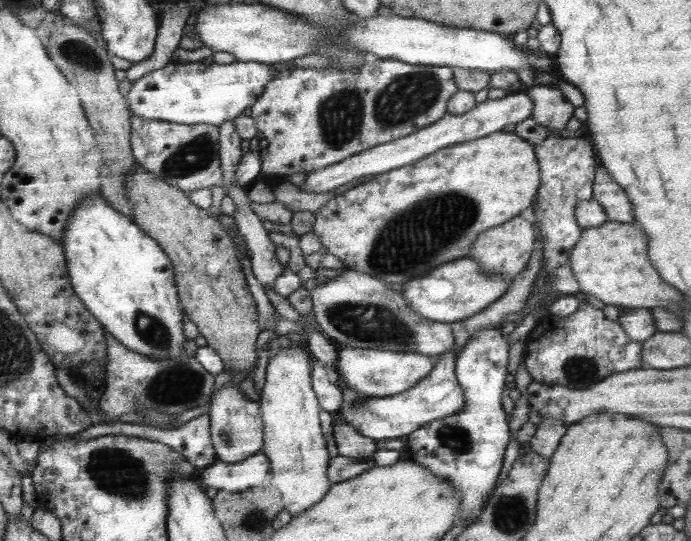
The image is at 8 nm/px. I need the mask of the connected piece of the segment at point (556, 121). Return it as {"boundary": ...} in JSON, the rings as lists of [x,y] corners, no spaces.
{"boundary":[[[535,84],[524,91],[532,103],[530,118],[533,118],[539,126],[549,129],[550,134],[557,134],[559,130],[565,128],[565,123],[571,118],[574,107],[558,89]]]}

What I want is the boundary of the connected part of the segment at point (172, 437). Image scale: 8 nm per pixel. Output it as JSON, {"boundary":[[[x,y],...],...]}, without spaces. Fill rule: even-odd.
{"boundary":[[[201,413],[172,429],[159,429],[151,428],[147,425],[138,425],[137,423],[126,423],[120,421],[113,421],[112,424],[105,424],[104,422],[91,425],[87,427],[87,430],[79,432],[77,435],[69,436],[70,440],[93,440],[93,438],[99,438],[100,436],[107,435],[125,435],[132,437],[142,437],[145,440],[160,442],[167,445],[167,447],[174,449],[175,452],[182,453],[184,457],[195,468],[203,469],[209,467],[217,460],[217,454],[214,452],[214,447],[210,441],[210,416],[207,413]]]}

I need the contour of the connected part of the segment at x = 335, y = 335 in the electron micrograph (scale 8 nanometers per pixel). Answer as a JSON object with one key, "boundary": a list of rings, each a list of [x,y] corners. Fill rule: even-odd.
{"boundary":[[[346,269],[339,276],[317,284],[309,290],[309,295],[315,324],[334,345],[341,348],[415,352],[440,357],[454,346],[449,324],[421,318],[408,308],[402,293],[391,290],[373,276]]]}

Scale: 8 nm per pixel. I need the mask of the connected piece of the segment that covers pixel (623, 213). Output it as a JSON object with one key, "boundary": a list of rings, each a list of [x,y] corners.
{"boundary":[[[597,164],[594,173],[593,198],[603,208],[607,221],[623,224],[633,222],[634,206],[627,197],[626,190],[615,184],[601,164]]]}

